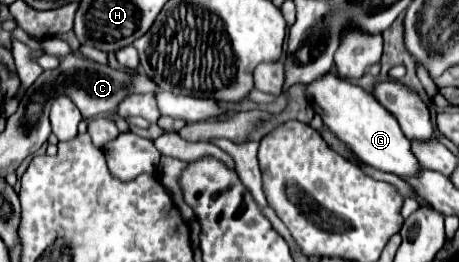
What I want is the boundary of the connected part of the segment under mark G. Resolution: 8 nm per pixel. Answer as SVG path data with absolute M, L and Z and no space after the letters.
M331 72L325 74L325 78L315 80L307 86L307 92L313 100L315 112L321 114L323 124L341 140L345 142L363 162L371 164L377 170L397 174L401 178L419 176L423 166L419 164L417 156L411 150L411 142L405 138L403 130L399 128L399 122L395 116L385 110L373 94L365 92L363 88L345 82L339 76L333 76Z

